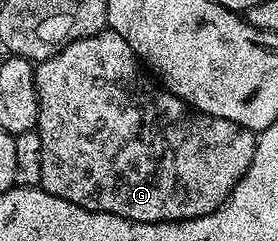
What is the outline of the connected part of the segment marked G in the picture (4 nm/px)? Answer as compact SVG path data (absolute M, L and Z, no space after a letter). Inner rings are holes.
M107 27L100 33L72 41L62 51L58 51L50 59L36 65L36 90L38 91L38 119L36 134L42 139L42 179L39 188L46 190L58 199L66 199L75 205L86 207L90 211L118 215L122 219L141 221L142 223L158 223L159 221L189 221L202 215L210 215L234 191L234 187L246 175L250 163L254 159L257 134L241 125L230 123L226 119L212 117L209 113L197 113L180 97L169 93L161 87L145 70L135 51L114 30Z

